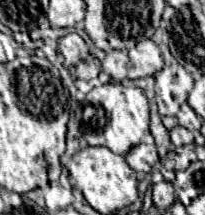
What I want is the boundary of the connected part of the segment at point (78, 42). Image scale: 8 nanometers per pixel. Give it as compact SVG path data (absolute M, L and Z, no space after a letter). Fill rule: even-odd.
M69 33L65 37L59 39L59 51L65 59L65 67L75 67L79 61L83 61L89 55L87 43L77 35L77 33Z

